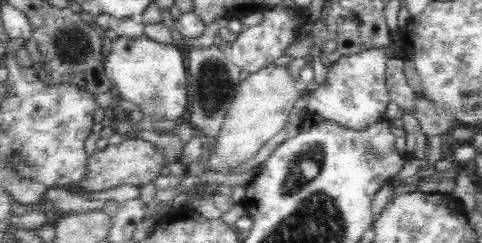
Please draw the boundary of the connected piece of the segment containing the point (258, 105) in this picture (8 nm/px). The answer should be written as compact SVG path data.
M269 65L243 77L222 121L215 150L205 157L205 170L228 175L236 172L242 163L255 158L261 148L285 128L295 102L300 98L300 89L298 81L291 78L285 66Z

